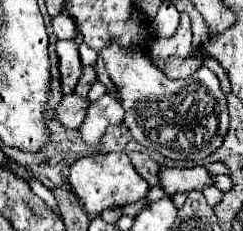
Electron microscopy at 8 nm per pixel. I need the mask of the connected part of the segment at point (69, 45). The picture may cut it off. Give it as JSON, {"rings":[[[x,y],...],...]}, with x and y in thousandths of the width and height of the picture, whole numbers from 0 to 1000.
{"rings":[[[300,173],[235,182],[235,225],[251,251],[251,338],[259,338],[259,407],[300,407],[325,338],[333,338],[333,251],[317,225],[317,190]]]}

